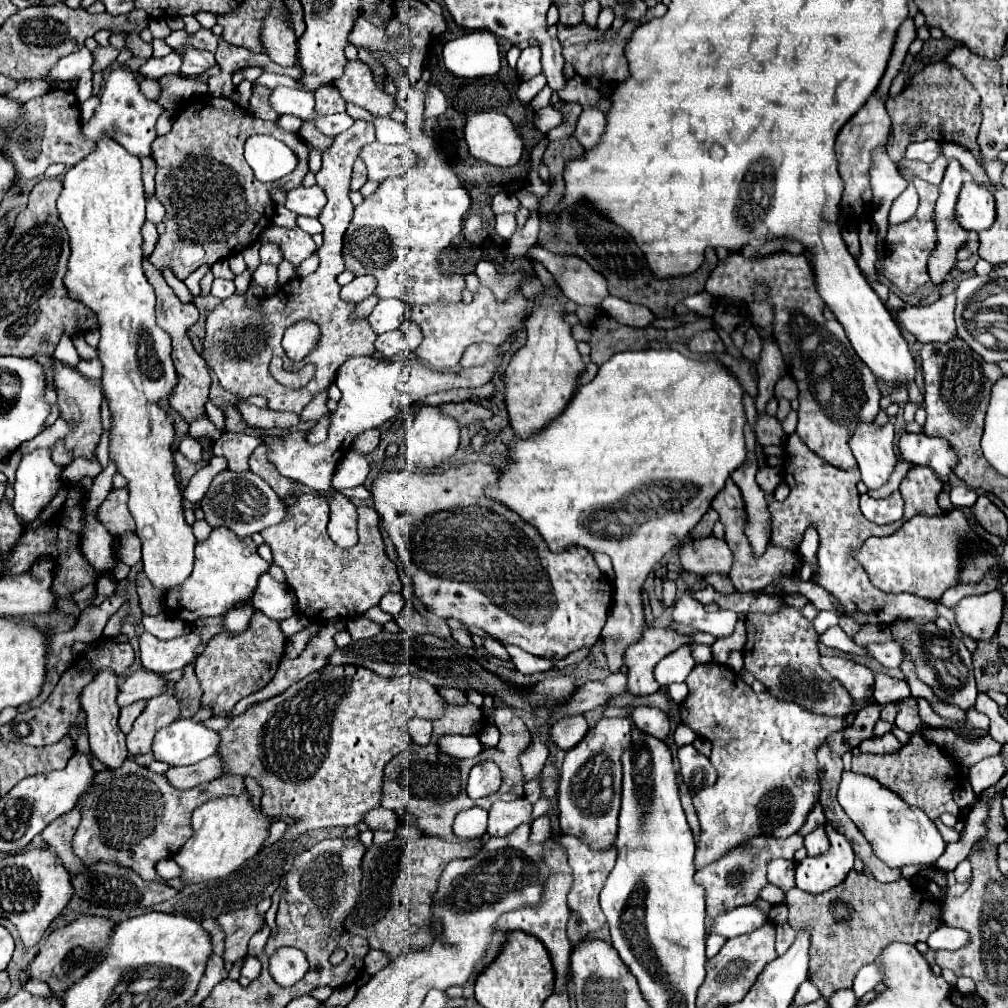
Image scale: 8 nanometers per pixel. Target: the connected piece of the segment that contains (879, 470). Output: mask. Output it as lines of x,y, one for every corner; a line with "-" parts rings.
858,424
858,432
850,438
850,450
862,472
862,482
874,490
886,484
898,458
894,452
894,426

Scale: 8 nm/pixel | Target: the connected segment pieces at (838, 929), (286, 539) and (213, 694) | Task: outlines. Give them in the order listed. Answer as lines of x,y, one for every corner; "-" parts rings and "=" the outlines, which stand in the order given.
850,870
838,888
822,894
808,894
800,888
786,892
790,908
790,926
810,932
808,980
824,998
838,990
852,988
854,976
892,942
924,942
940,924
940,902
926,890
912,886
910,880
882,884
866,872
=
296,494
296,502
288,506
286,520
262,530
264,542
272,548
274,564
278,564
286,574
286,584
294,590
298,600
298,614
308,620
332,620
332,618
354,618
362,616
368,608
376,606
380,598
388,592
402,592
402,582
398,578
396,566
388,560
384,552
384,542
378,530
378,514
368,506
358,506
358,544
352,548
336,546
326,530
330,518
330,508
326,498
320,494
=
254,612
250,628
242,634
216,634
194,662
196,678
204,692
202,706
212,706
212,714
220,716
224,712
230,712
232,706
244,696
264,688
278,670
284,652
284,642
286,636
280,632
278,622
266,618
262,612

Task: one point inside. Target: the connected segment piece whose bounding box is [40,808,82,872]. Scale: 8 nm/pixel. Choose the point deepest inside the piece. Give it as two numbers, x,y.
58,836

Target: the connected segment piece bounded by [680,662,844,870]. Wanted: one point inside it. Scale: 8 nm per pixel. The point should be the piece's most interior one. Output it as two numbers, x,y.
764,750

